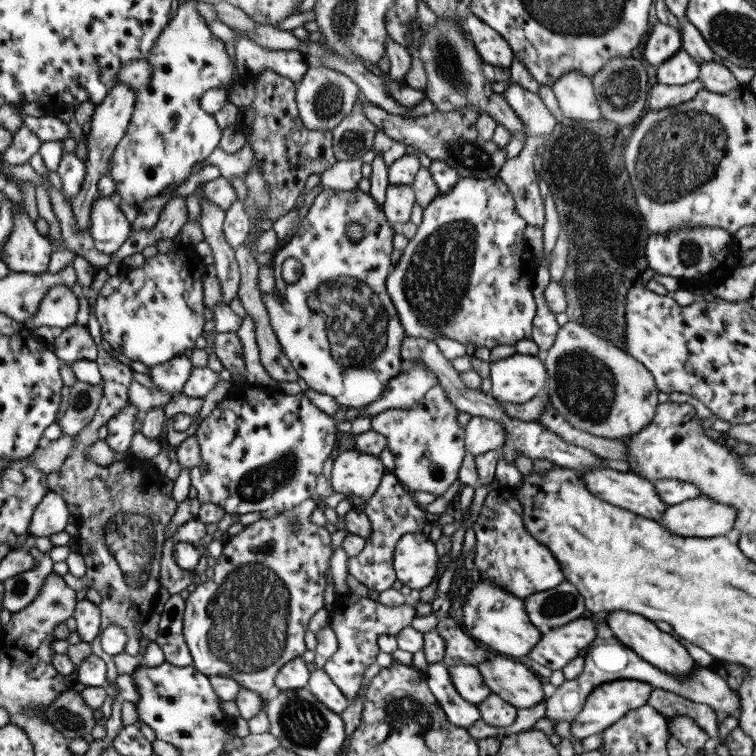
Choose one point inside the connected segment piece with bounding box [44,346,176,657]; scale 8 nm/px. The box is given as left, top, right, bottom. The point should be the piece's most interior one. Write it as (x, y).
(120, 531)

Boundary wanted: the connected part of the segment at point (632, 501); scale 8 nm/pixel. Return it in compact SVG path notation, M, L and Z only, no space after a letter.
M593 468L593 470L587 470L587 472L580 474L581 481L587 487L587 491L607 504L634 512L635 515L653 521L659 520L665 510L666 505L657 497L653 483L640 478L634 473L617 472L617 470L608 468L603 468L603 470L601 468Z

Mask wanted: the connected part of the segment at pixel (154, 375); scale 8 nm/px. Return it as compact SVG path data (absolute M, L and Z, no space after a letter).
M182 354L174 355L161 364L147 366L149 373L146 377L149 377L159 390L166 393L178 393L188 379L192 367L190 359Z

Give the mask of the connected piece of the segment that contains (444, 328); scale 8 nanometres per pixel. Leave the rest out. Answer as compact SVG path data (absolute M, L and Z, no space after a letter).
M498 175L481 179L461 178L446 193L440 193L422 210L422 219L415 234L408 240L407 246L400 252L400 258L395 267L391 268L385 279L385 288L393 303L404 334L418 340L430 340L436 336L446 336L457 340L463 345L473 343L476 347L484 346L490 350L499 344L514 345L517 340L530 338L532 318L536 311L536 304L532 295L535 271L533 269L533 255L530 247L523 240L523 229L526 222L517 214L511 193Z

